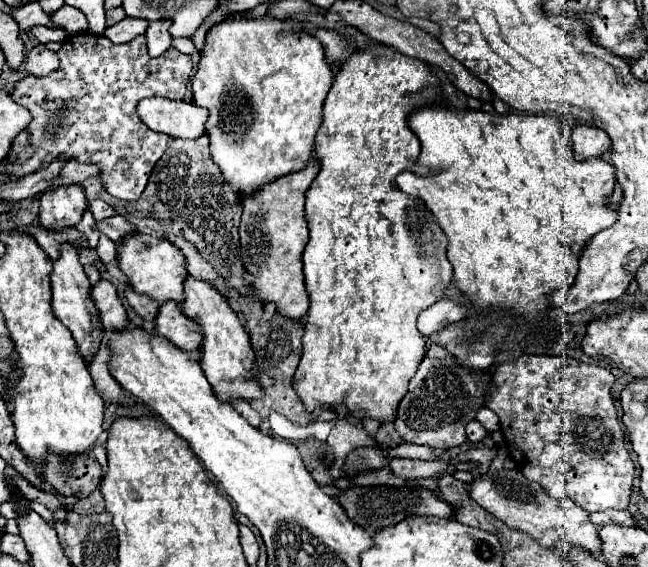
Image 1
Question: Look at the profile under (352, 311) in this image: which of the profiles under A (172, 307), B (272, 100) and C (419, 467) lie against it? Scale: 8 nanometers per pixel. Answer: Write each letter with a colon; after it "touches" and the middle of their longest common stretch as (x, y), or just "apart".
A: apart
B: touches (321, 117)
C: apart

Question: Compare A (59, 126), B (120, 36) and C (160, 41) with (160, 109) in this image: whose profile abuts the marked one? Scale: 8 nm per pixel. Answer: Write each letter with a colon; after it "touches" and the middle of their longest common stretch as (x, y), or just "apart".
A: touches (144, 122)
B: apart
C: apart

